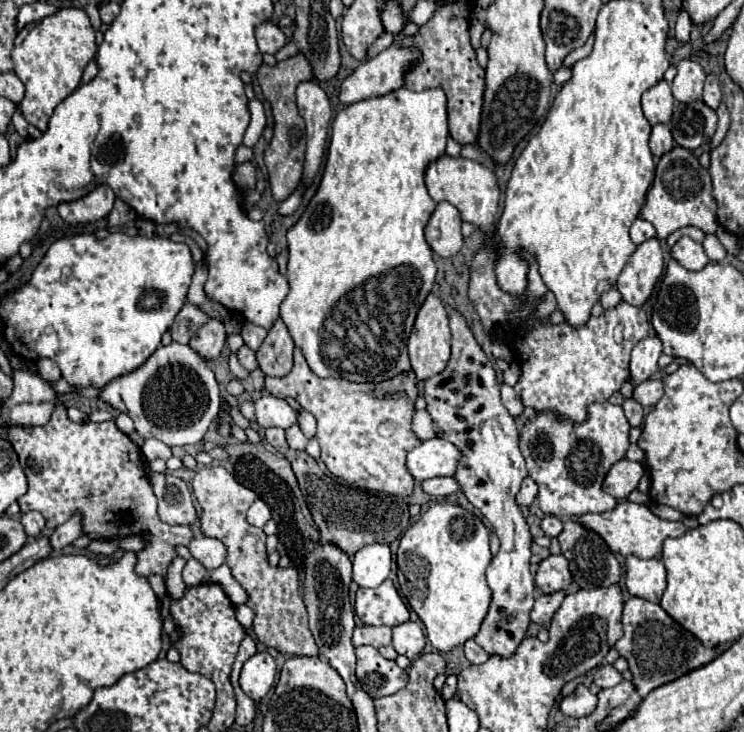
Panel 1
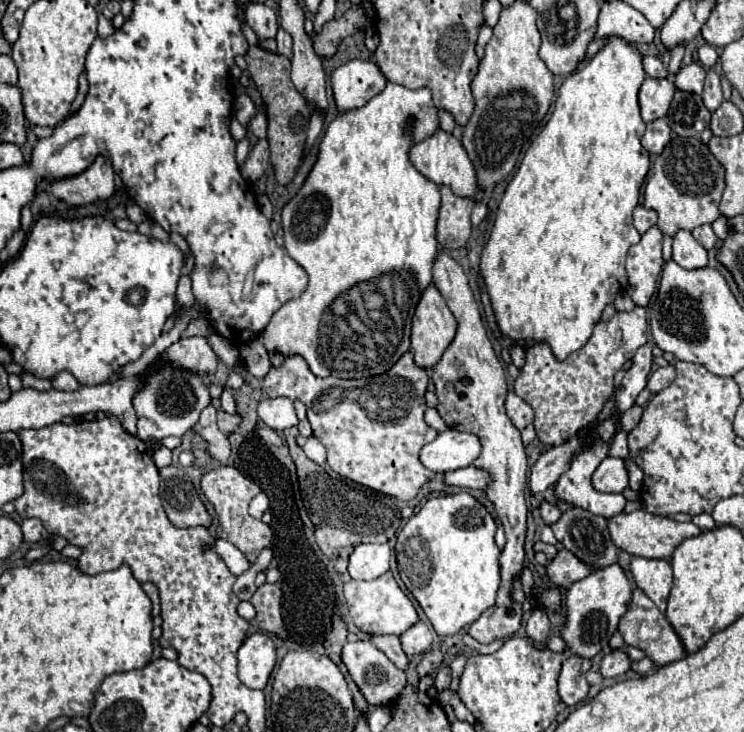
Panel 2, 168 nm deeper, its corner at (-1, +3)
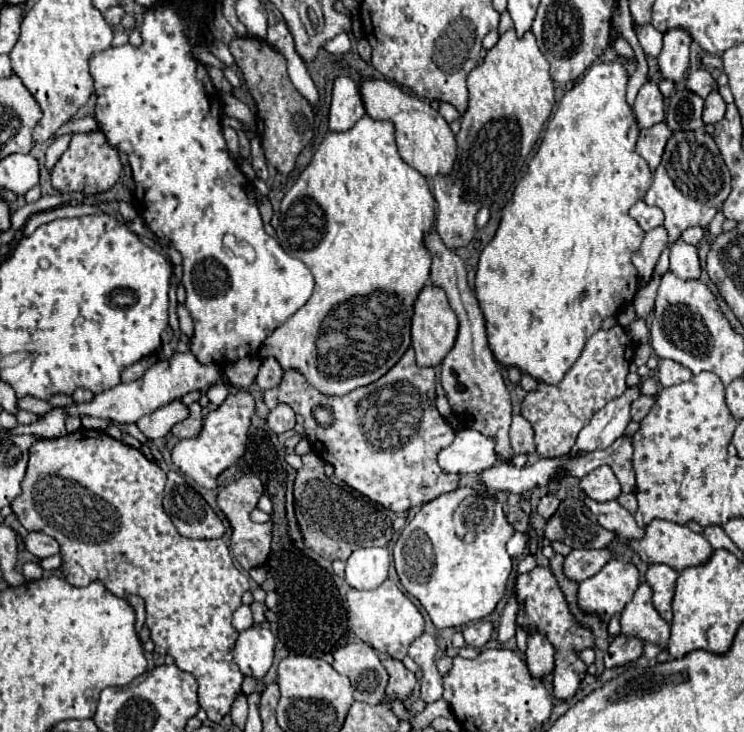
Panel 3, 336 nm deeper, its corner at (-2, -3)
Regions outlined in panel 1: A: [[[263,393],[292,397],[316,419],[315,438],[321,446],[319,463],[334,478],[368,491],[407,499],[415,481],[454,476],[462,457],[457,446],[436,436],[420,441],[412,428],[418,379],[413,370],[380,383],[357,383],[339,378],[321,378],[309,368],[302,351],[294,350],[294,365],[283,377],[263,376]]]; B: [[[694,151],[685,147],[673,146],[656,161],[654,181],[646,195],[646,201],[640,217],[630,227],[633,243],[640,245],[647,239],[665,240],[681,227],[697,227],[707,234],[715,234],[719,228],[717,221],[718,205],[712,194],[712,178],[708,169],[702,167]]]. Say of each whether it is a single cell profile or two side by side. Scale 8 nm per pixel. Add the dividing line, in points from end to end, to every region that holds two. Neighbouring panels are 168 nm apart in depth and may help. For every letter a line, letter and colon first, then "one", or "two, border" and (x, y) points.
A: two, border (422, 441), (405, 457), (405, 464), (410, 474), (416, 480)
B: two, border (640, 216), (652, 225), (655, 229), (656, 237)

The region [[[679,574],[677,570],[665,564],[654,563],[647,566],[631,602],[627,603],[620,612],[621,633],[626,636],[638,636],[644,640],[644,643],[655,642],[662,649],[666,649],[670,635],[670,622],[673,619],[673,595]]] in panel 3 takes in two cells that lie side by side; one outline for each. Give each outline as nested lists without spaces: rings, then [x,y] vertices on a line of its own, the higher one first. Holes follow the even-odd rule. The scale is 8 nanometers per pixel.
[[[665,564],[648,565],[642,574],[642,580],[651,586],[652,601],[663,619],[670,623],[673,619],[672,601],[675,594],[679,572]]]
[[[641,580],[631,602],[620,612],[621,633],[638,636],[644,643],[655,642],[666,649],[670,635],[670,623],[661,617],[652,601],[652,588]]]

